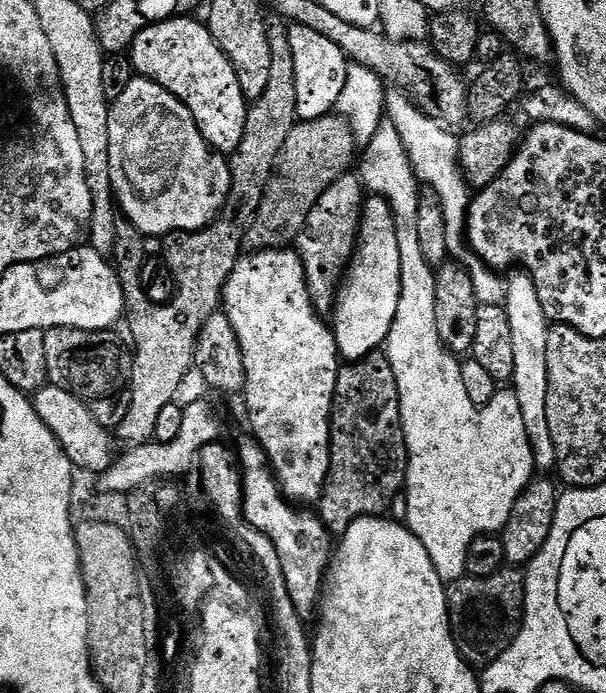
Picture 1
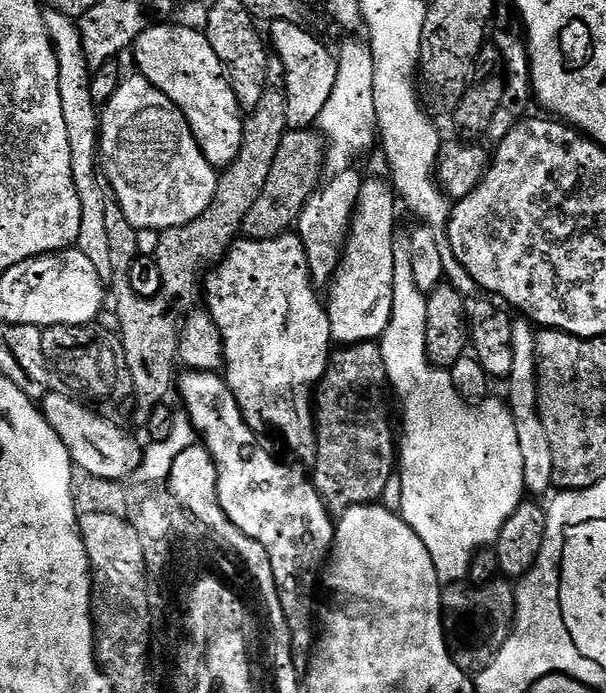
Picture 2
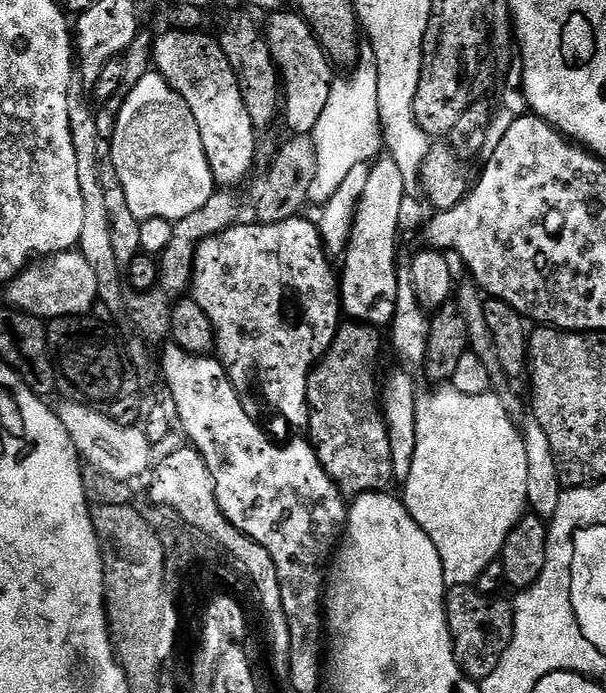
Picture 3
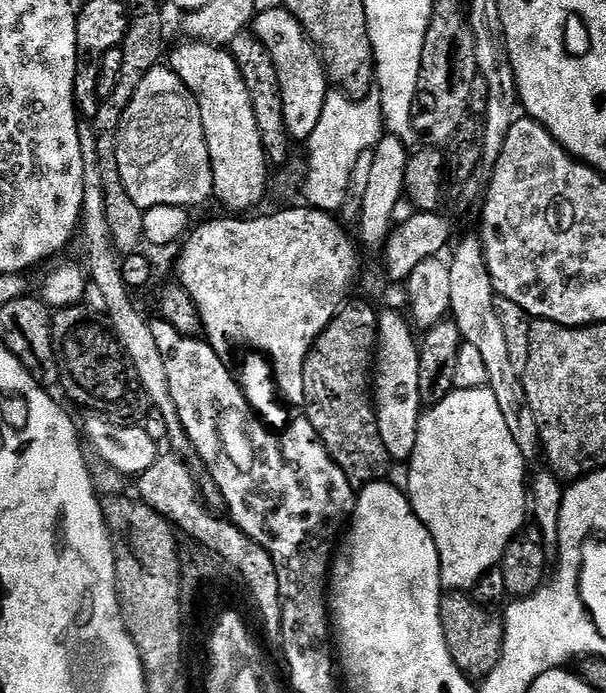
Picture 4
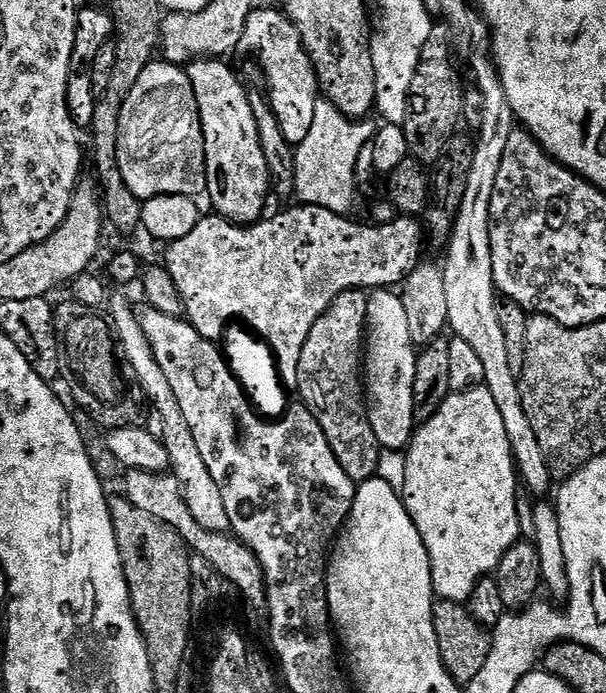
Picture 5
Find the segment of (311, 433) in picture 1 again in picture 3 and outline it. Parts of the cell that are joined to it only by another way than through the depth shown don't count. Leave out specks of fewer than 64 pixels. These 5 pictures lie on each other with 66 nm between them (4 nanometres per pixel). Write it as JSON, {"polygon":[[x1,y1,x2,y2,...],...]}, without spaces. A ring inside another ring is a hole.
{"polygon":[[297,214,290,220,283,220,277,224,261,224,259,222,251,222,252,224,244,224,245,222,237,222,231,228,227,228,225,232,221,232,218,236,206,238,196,248,196,257,194,258,194,266,192,267,192,283,190,285,191,299,196,300,198,306,205,311,206,316,213,324,215,332,214,352,221,364,224,365,228,372,232,385,236,387,236,391,244,394,247,393,248,387,257,386,264,400,285,420,288,424,293,424,296,428,302,430,308,428,308,375,312,369,316,367,316,362,326,354,326,350,332,345,336,337,336,329,342,323,342,309,340,299,340,289,338,287,337,269,332,269,333,261,327,252,324,251,324,243,320,237,319,227,315,223,312,224,308,220,303,220,303,215],[332,263,332,264,331,264],[260,375,261,379,256,376]]}

